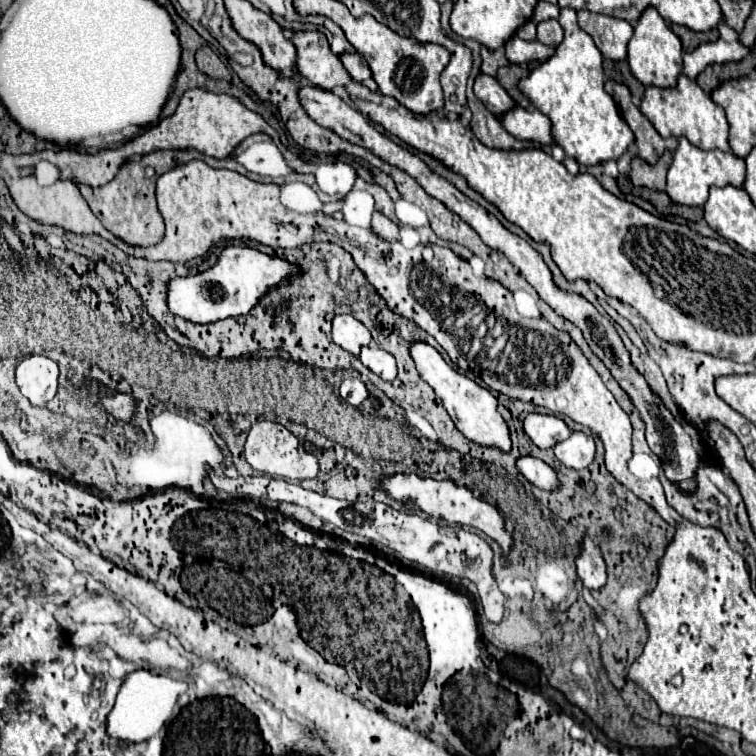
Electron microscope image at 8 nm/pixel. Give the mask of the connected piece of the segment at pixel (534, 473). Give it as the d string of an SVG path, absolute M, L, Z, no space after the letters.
M521 457L517 461L517 469L525 475L527 481L531 481L535 487L539 489L545 489L545 491L555 491L559 489L559 479L557 479L557 473L547 465L543 463L541 459L535 459L535 457Z

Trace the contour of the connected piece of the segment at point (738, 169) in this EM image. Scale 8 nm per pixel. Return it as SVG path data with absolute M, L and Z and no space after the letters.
M685 137L679 139L679 147L673 153L673 163L669 167L667 173L667 195L681 205L689 205L689 207L703 207L709 195L709 187L713 185L735 185L741 187L745 179L745 161L729 151L721 151L721 149L699 149L693 143L689 143Z

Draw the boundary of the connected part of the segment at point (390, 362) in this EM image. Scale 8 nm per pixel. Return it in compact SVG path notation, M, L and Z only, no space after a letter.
M365 347L365 349L361 349L359 359L361 359L361 363L365 367L369 367L375 375L379 375L385 381L391 381L391 379L397 377L395 359L387 351L383 351L379 347Z

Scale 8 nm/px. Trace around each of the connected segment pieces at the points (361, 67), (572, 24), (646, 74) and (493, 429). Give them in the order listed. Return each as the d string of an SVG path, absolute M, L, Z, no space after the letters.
M343 53L339 59L341 59L343 67L347 69L347 73L349 73L355 81L365 81L365 79L371 77L369 65L367 65L367 61L365 61L359 53Z
M561 9L559 23L564 30L563 41L553 59L535 67L527 79L519 81L519 89L529 101L551 119L553 141L563 147L565 155L579 165L605 163L619 159L633 143L633 131L619 115L611 95L603 89L605 75L601 67L601 53L593 39L577 25L573 9Z
M649 7L645 13L641 13L639 21L635 23L633 37L627 45L627 61L633 71L633 75L643 85L655 85L655 87L675 87L677 75L681 73L681 41L679 37L667 27L663 17L657 13L657 9Z
M415 343L411 347L411 357L417 365L417 371L421 373L421 377L433 387L433 391L437 393L437 397L443 401L443 407L447 409L447 413L451 415L455 427L473 443L481 445L481 447L497 447L503 453L511 453L511 437L509 437L509 427L505 423L505 419L497 413L497 399L495 395L477 385L473 379L461 375L459 371L455 371L449 363L445 363L445 359L427 343Z

